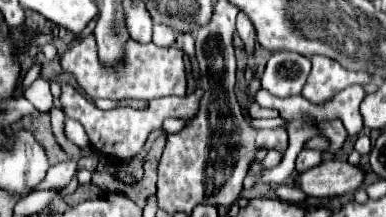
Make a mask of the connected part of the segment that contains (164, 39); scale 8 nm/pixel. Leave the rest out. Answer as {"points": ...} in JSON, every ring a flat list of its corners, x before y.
{"points":[[155,24,153,26,153,44,157,46,173,46,175,44,175,32,171,28,165,28,163,24]]}

